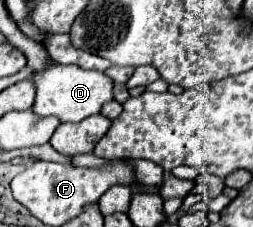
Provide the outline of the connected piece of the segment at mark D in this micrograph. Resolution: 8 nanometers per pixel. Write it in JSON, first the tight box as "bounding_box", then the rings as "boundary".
{"bounding_box":[30,59,114,123],"boundary":[[[48,59],[42,71],[32,71],[30,81],[36,87],[36,101],[32,105],[32,111],[40,117],[54,115],[62,123],[66,121],[82,121],[88,115],[94,115],[100,111],[100,107],[112,99],[112,87],[114,83],[100,71],[86,71],[78,65],[62,65],[54,59]]]}

